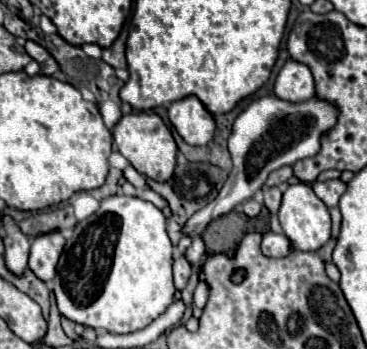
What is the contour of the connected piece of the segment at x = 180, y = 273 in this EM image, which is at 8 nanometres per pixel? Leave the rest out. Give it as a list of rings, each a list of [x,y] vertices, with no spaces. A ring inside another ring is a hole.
[[[175,249],[175,255],[173,255],[175,263],[173,263],[173,275],[175,275],[175,289],[177,291],[183,291],[189,277],[191,277],[191,265],[185,261],[185,257],[181,255],[179,249]]]

